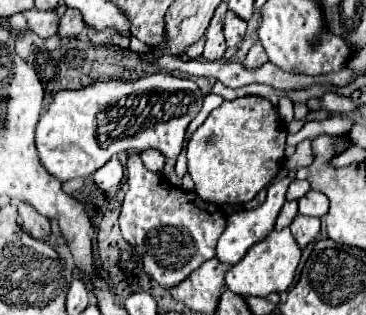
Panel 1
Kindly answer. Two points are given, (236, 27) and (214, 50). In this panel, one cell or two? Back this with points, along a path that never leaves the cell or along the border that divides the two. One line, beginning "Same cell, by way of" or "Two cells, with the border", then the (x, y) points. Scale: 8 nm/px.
Two cells, with the border (227, 47), (225, 36), (223, 33), (223, 25), (226, 12), (229, 9)

